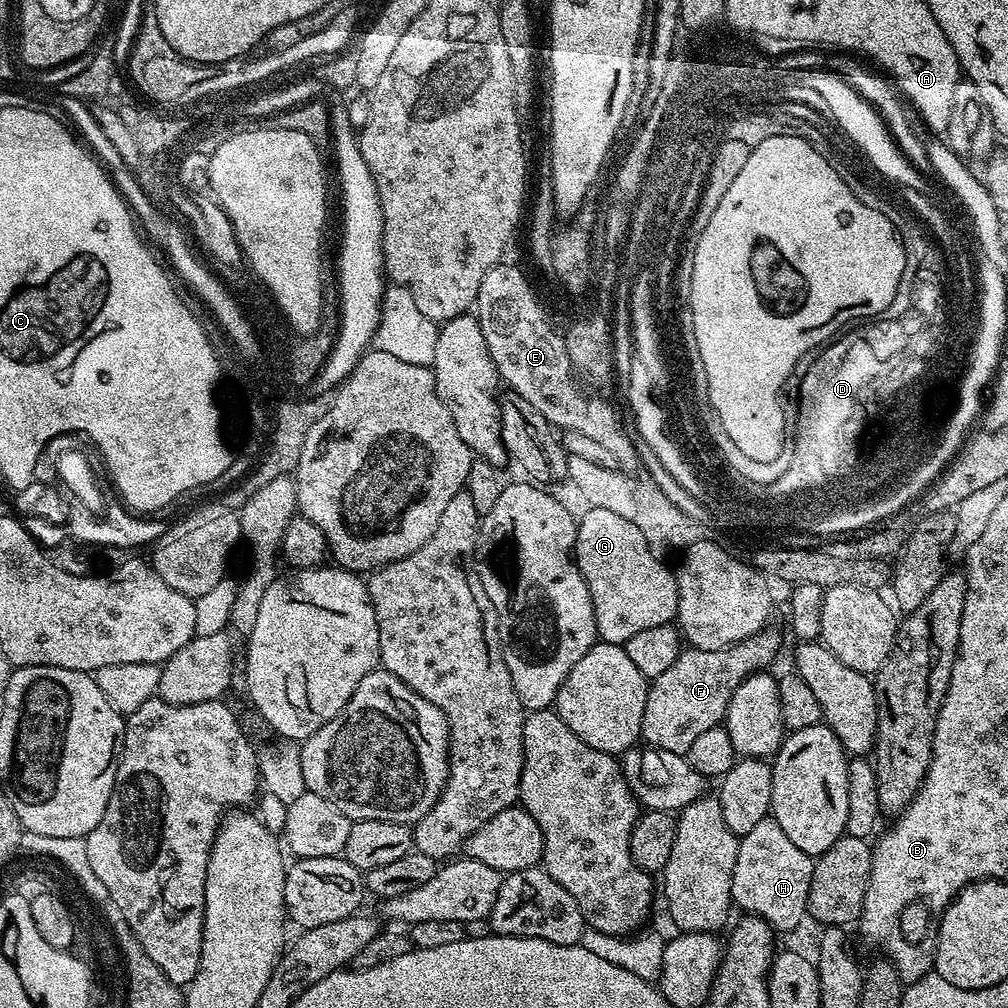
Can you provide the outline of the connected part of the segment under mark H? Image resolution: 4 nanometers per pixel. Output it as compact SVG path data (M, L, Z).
M771 818L758 822L758 826L754 826L750 829L750 834L739 837L738 856L734 865L733 874L733 890L732 890L732 903L738 909L741 908L741 913L749 916L756 916L760 920L764 920L775 930L777 933L785 934L790 930L794 930L795 927L804 921L808 916L808 899L810 898L810 884L812 882L812 866L814 860L813 857L808 856L802 850L798 850L798 846L794 846L794 842L790 842L790 838L782 831L782 826L778 826L778 822Z

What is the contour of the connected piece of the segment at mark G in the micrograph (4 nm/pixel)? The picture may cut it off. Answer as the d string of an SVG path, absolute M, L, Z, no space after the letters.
M589 507L588 513L579 517L576 526L576 551L574 559L580 567L582 578L590 590L590 598L594 606L596 619L596 635L605 644L623 646L627 640L634 638L642 630L650 630L650 626L671 624L676 620L678 610L678 586L676 572L668 569L663 559L650 552L650 546L643 538L642 531L632 520L613 514L611 510Z

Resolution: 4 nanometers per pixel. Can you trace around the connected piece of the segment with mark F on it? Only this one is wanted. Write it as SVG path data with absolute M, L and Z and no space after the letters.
M768 630L761 631L750 637L749 640L741 640L739 644L731 644L729 648L698 650L689 647L687 650L681 651L674 666L670 666L670 670L665 670L663 674L658 674L658 678L648 685L646 710L642 714L642 726L640 727L643 743L662 751L686 754L690 750L694 738L700 737L703 732L717 727L723 721L724 713L728 710L728 703L737 686L746 677L767 669L768 663L775 656L776 640L768 633Z

